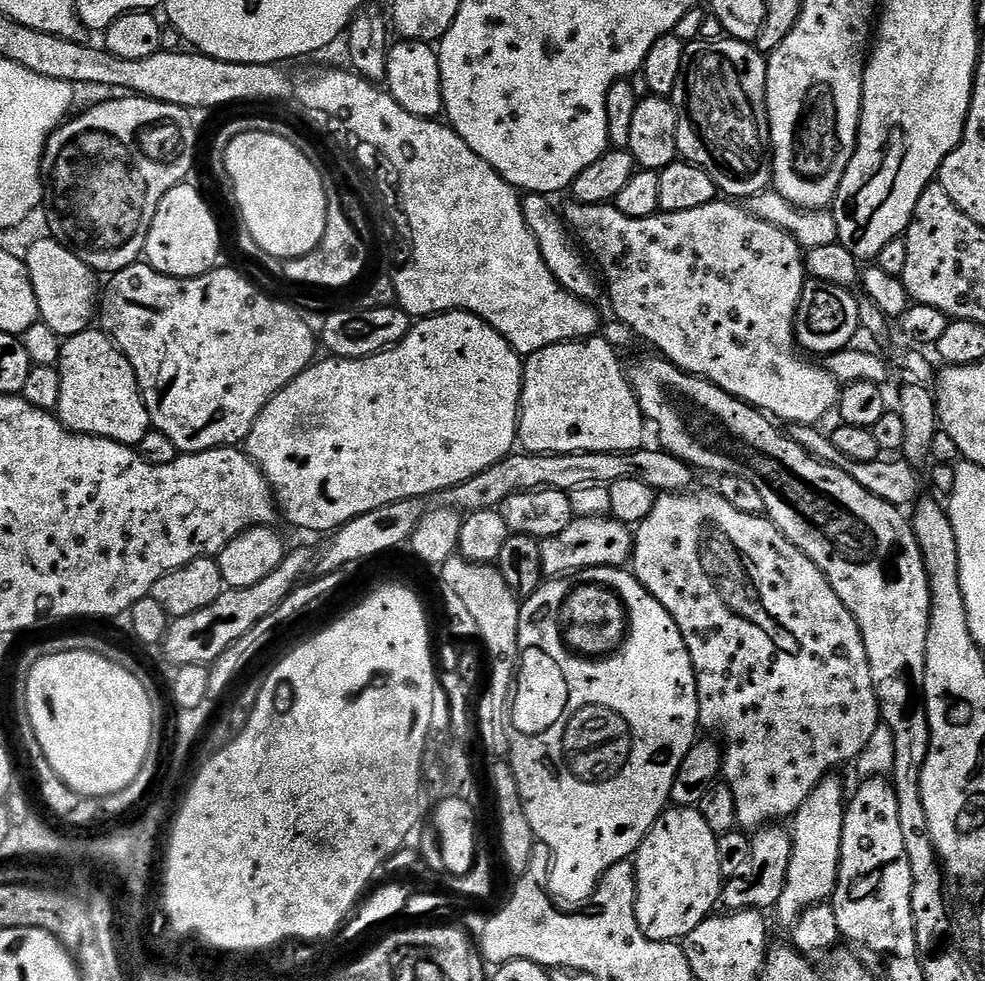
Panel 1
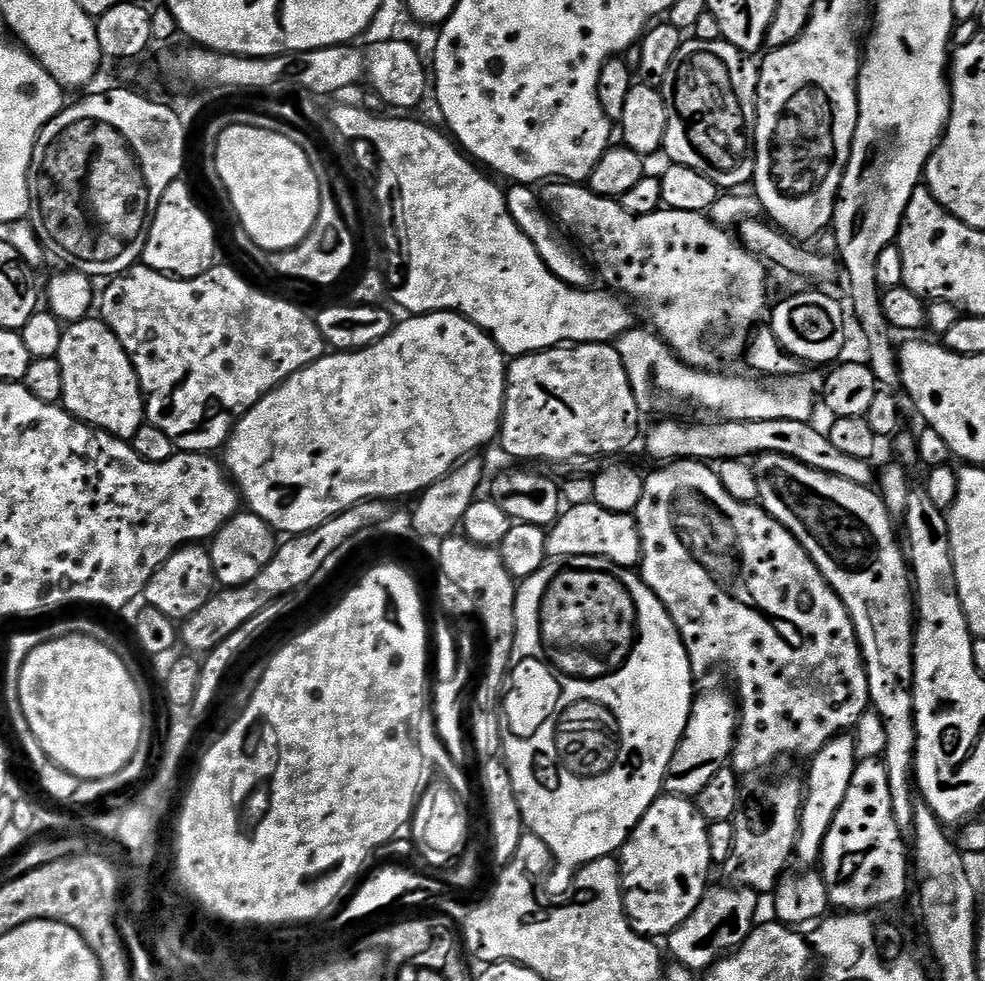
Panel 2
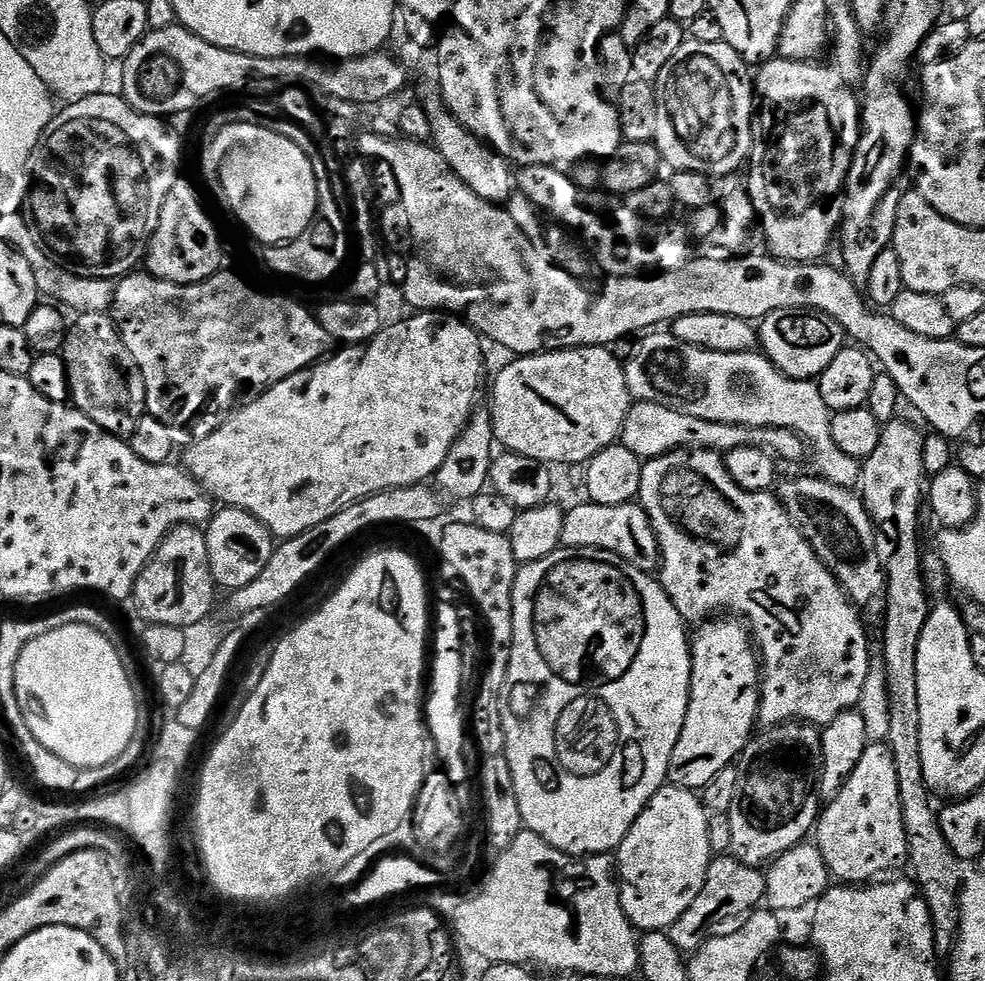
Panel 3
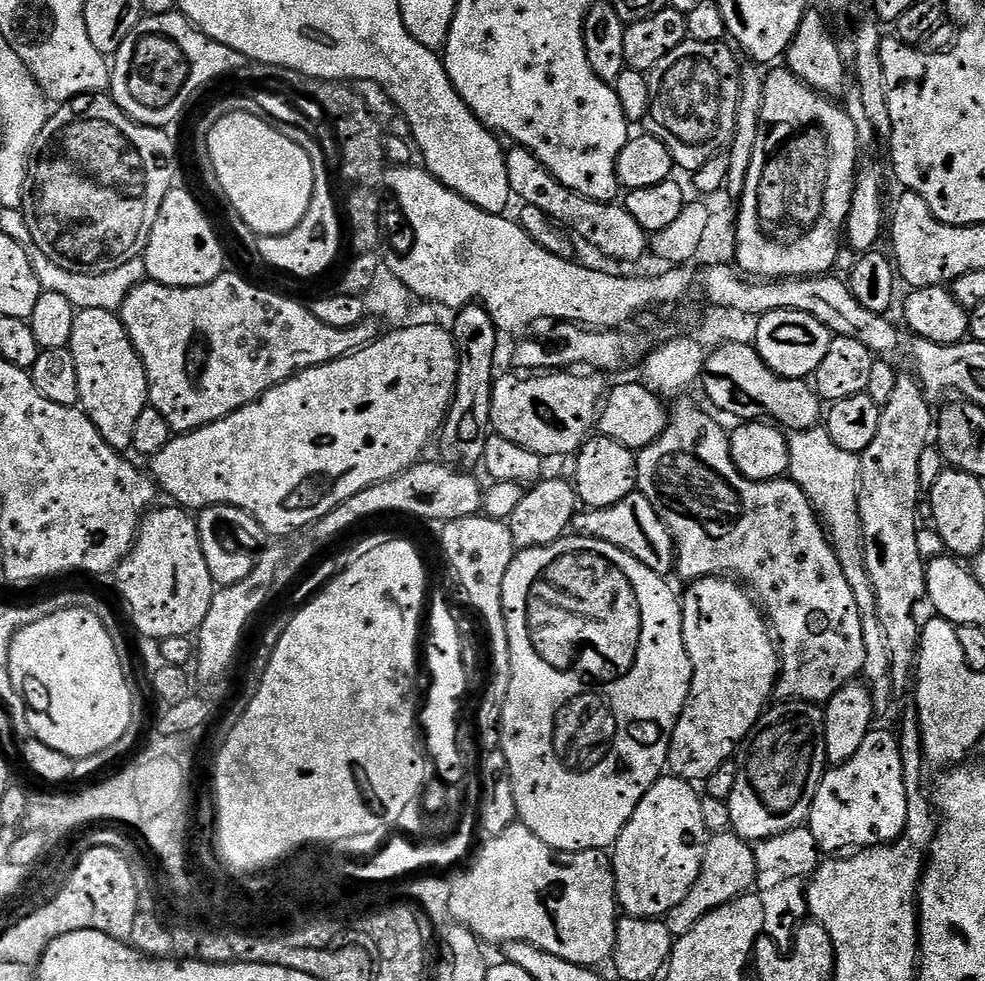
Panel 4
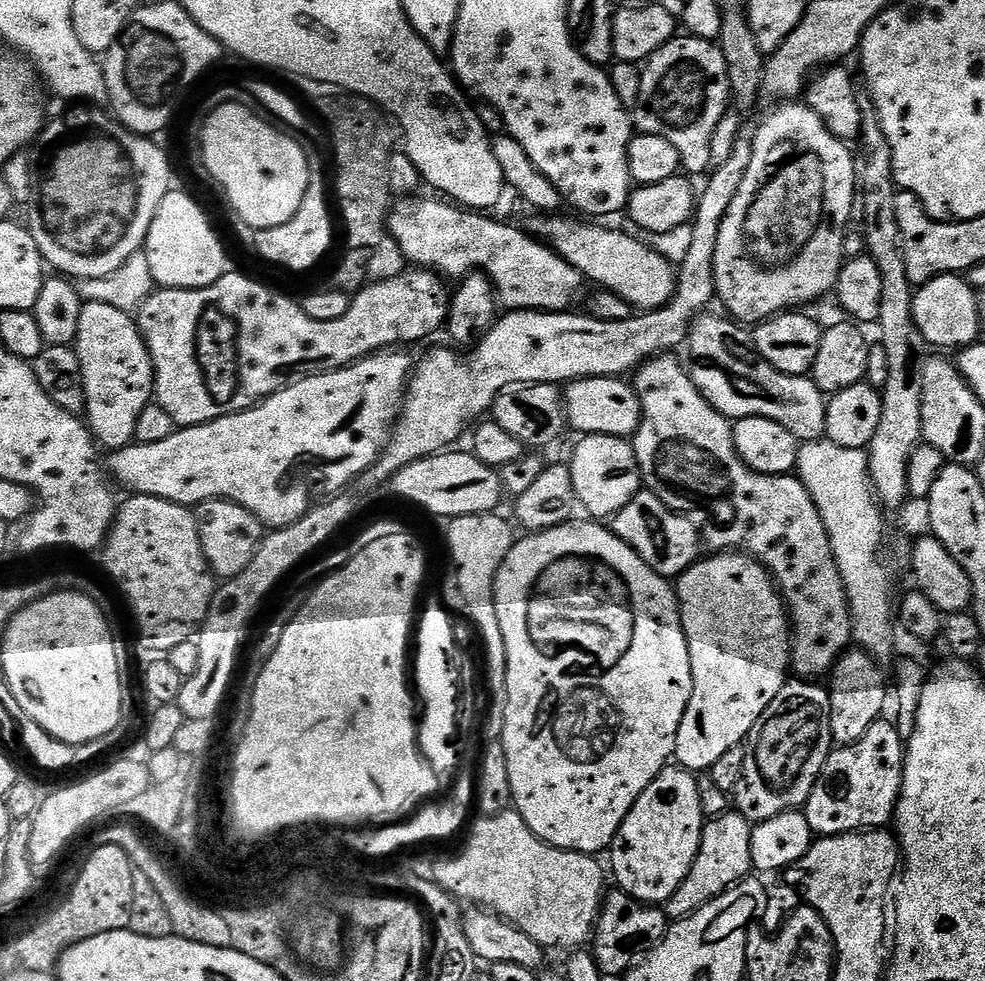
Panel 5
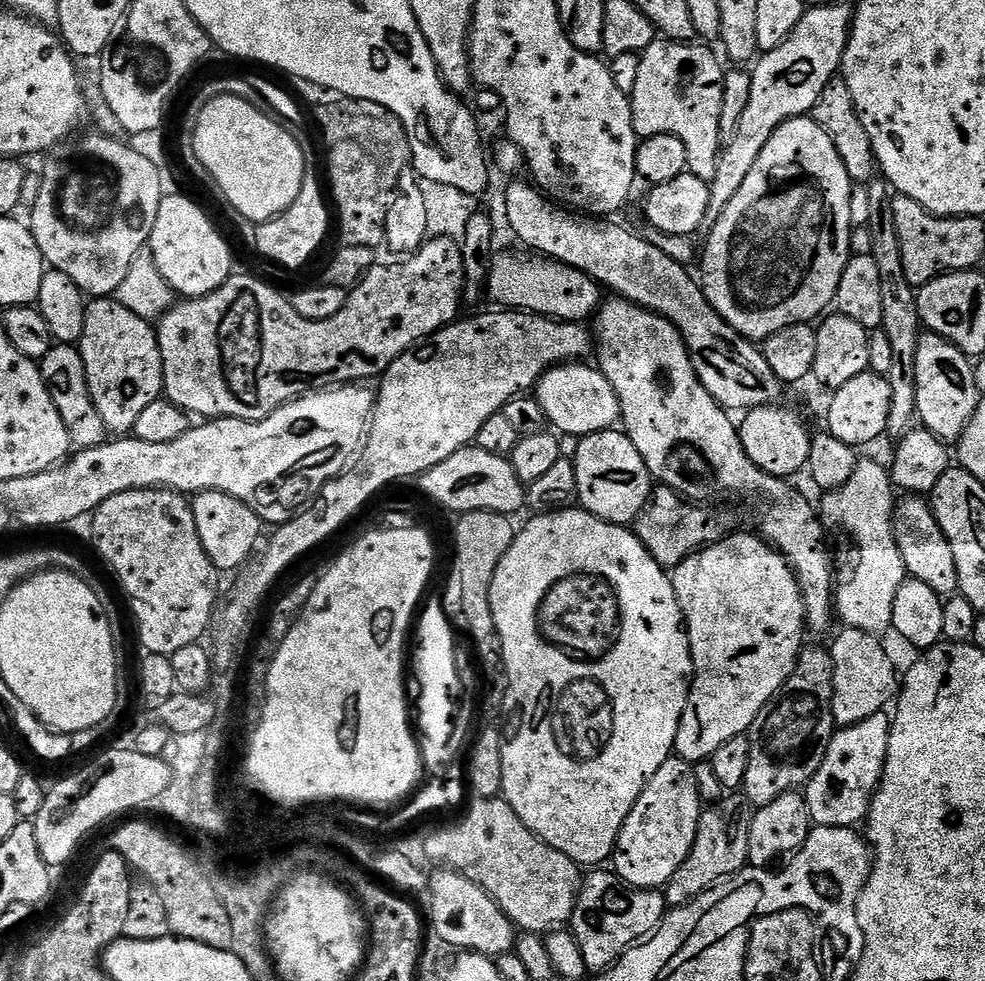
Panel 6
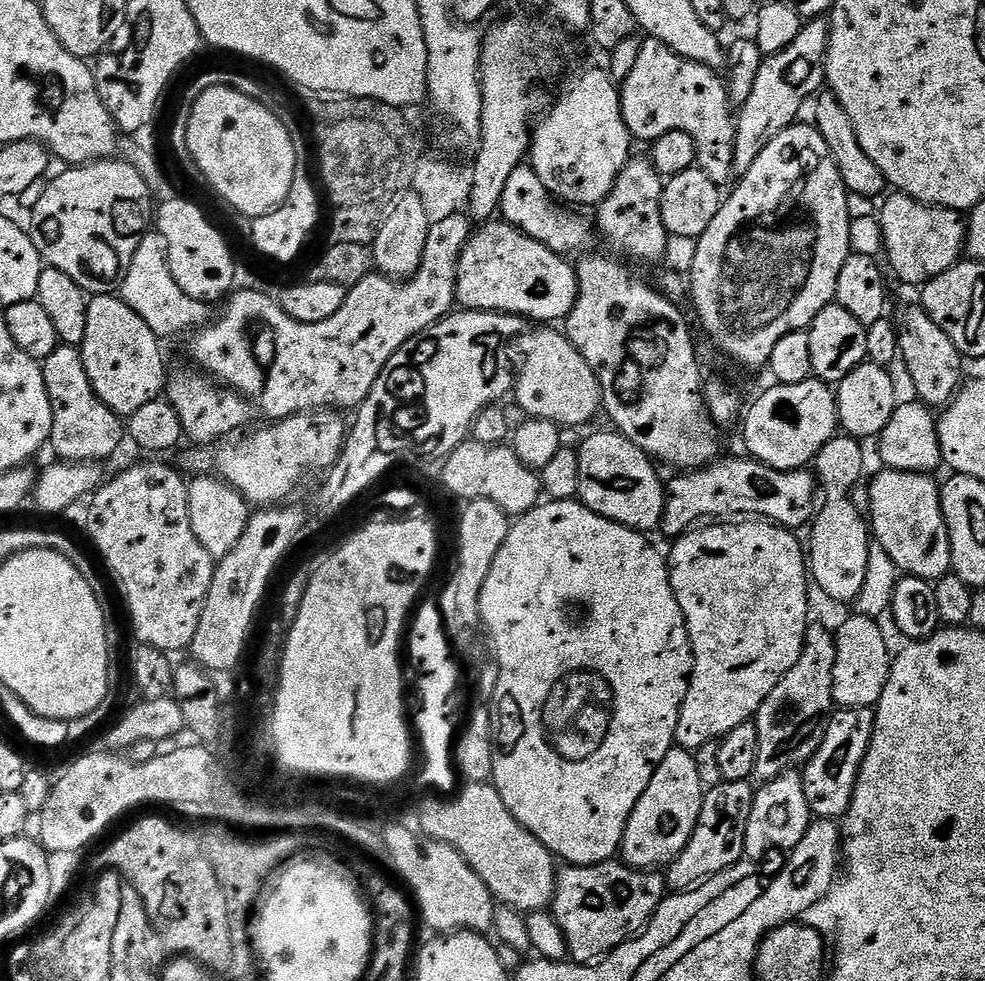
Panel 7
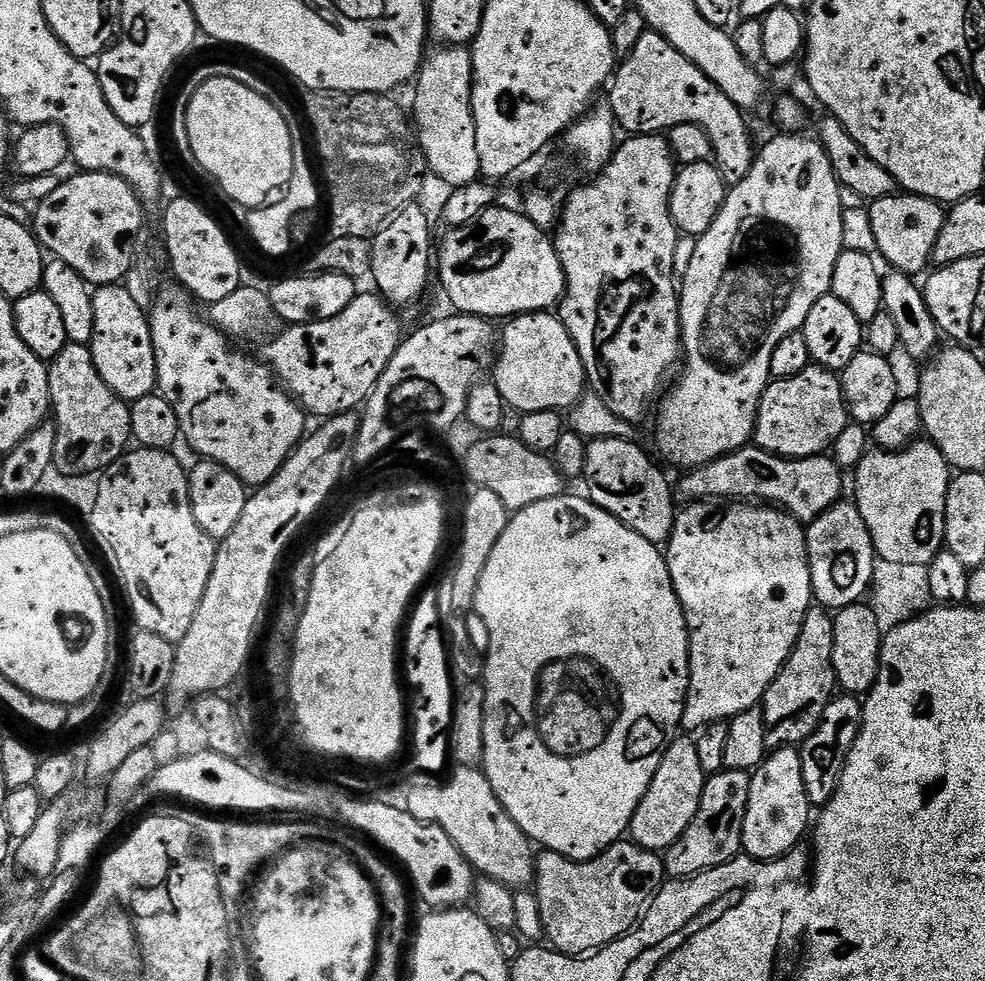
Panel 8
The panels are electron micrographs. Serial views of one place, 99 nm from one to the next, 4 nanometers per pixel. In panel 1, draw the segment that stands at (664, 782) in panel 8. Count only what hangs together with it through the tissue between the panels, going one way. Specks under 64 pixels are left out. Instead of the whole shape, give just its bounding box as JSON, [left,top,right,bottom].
[634,806,722,942]

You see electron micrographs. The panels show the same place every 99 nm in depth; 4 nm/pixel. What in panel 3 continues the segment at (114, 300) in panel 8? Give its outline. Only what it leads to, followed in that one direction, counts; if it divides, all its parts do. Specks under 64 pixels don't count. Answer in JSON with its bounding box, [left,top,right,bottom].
[62,312,146,438]

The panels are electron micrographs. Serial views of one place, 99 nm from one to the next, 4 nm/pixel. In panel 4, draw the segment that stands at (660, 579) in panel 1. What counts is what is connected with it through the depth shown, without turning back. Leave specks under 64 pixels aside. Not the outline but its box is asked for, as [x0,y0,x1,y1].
[636,398,866,704]

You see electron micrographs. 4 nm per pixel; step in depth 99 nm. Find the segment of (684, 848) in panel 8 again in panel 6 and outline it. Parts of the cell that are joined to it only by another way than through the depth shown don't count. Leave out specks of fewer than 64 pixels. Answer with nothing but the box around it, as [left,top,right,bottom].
[663,794,750,906]

